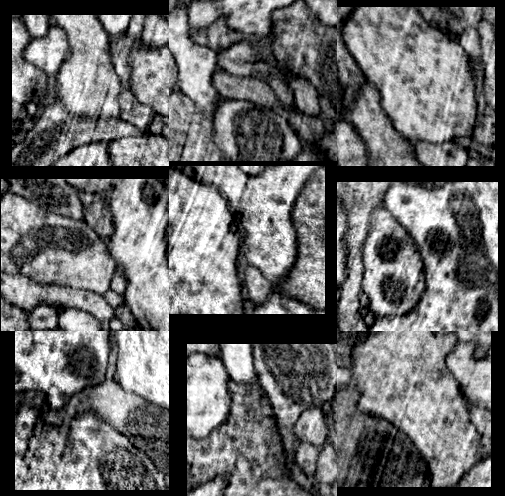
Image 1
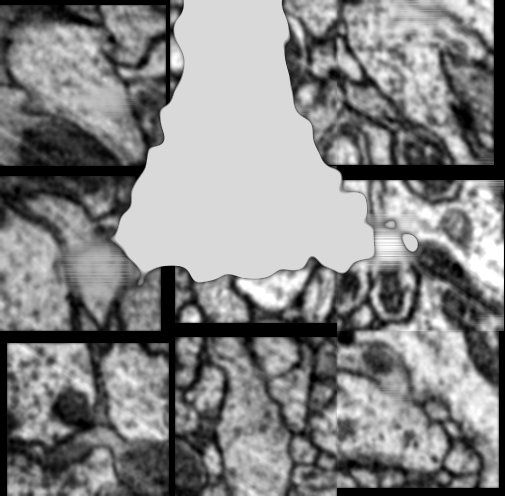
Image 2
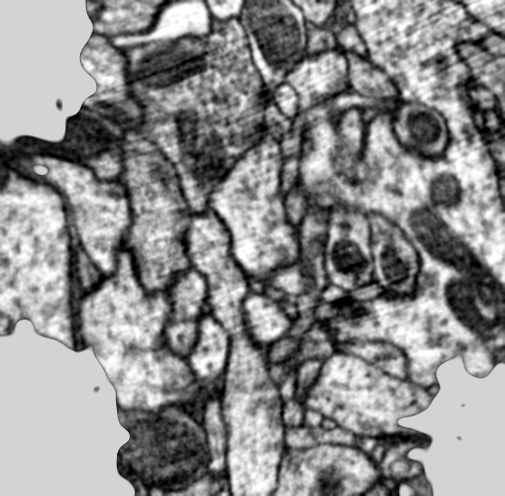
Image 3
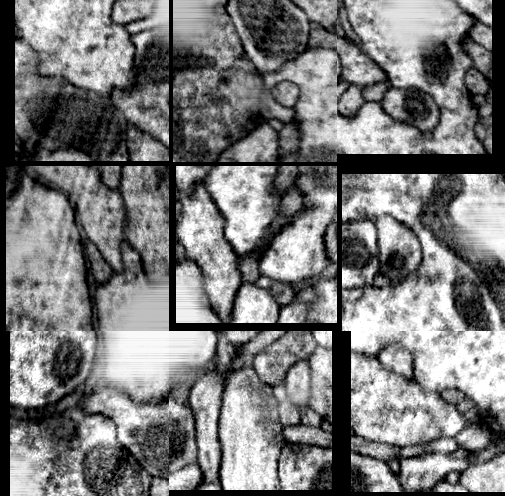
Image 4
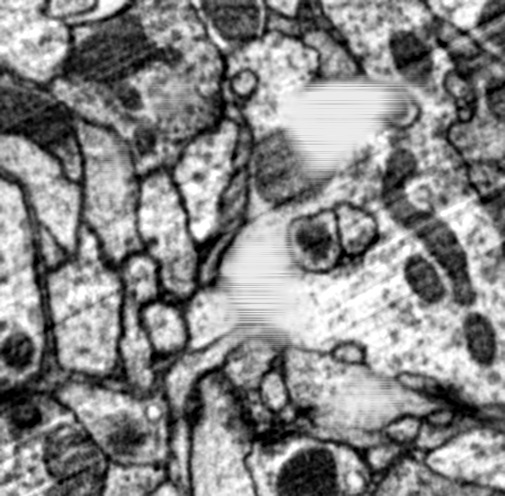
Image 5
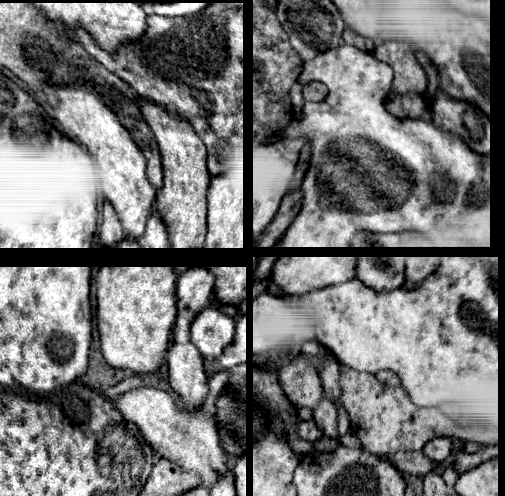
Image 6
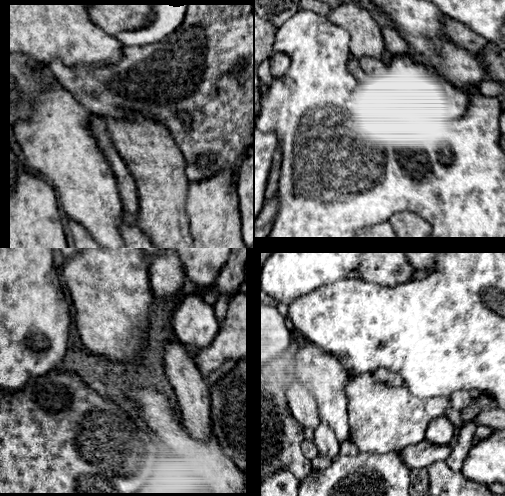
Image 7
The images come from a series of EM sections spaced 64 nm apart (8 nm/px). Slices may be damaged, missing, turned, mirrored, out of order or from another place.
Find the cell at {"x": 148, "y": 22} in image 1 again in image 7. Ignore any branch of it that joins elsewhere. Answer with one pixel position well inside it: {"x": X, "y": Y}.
{"x": 324, "y": 438}

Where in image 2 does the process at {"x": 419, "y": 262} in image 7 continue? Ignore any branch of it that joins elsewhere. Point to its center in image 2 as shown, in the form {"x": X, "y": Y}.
{"x": 394, "y": 287}

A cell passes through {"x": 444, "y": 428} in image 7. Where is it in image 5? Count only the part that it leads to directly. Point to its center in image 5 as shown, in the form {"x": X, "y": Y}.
{"x": 407, "y": 429}

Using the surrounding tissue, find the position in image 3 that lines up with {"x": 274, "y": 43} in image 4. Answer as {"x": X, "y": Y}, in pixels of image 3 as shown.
{"x": 277, "y": 47}

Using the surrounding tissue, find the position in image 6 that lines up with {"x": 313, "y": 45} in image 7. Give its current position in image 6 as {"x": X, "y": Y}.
{"x": 352, "y": 80}

